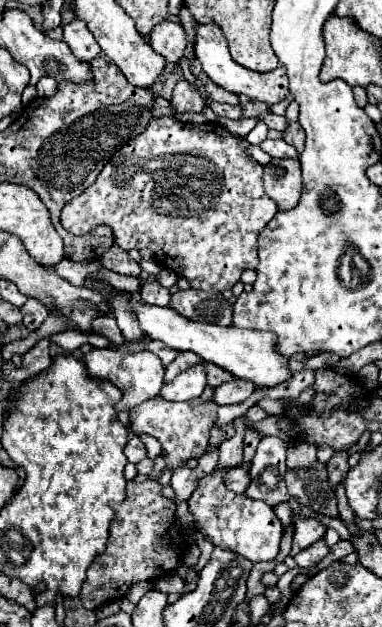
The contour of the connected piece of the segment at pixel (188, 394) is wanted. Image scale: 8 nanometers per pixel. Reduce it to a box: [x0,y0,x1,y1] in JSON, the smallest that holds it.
[160,364,206,400]

